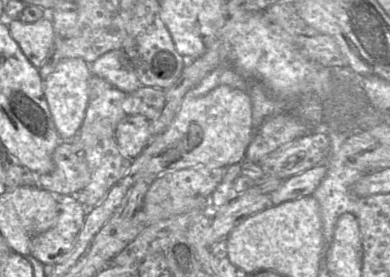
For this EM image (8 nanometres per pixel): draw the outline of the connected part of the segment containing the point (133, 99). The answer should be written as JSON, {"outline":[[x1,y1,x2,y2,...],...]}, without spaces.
{"outline":[[141,86,127,94,123,109,126,115,142,115,152,122,161,115,164,105,164,89]]}

